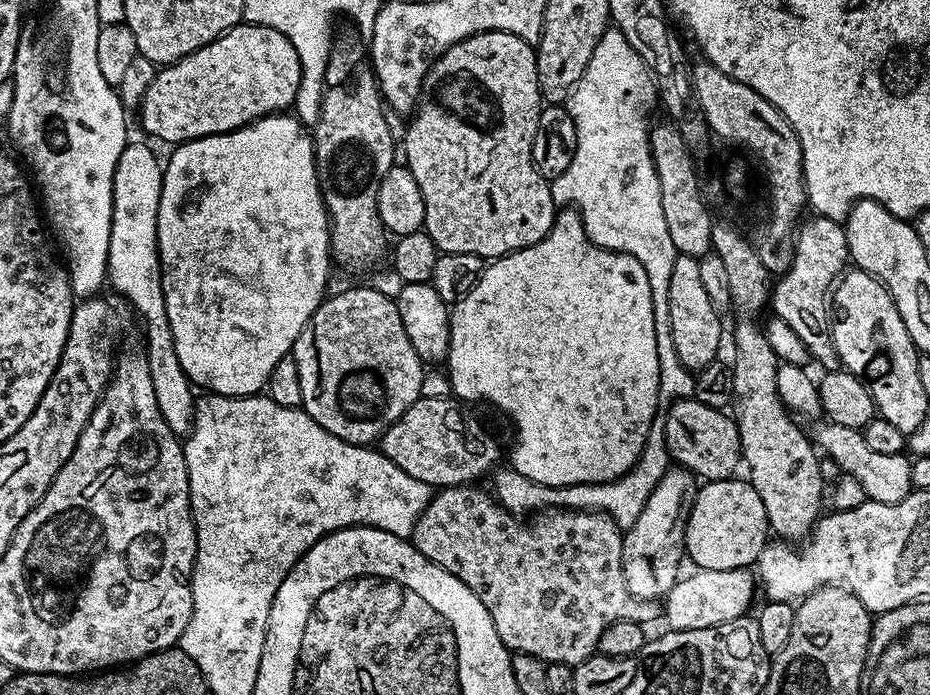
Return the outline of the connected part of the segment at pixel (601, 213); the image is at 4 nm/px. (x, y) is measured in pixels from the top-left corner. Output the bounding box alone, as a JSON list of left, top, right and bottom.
[551,26,678,314]

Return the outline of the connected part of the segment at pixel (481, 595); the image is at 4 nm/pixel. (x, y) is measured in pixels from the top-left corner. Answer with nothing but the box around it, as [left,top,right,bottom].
[410,486,662,666]

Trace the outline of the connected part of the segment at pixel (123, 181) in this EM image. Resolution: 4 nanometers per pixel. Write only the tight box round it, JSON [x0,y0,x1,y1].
[108,145,196,438]

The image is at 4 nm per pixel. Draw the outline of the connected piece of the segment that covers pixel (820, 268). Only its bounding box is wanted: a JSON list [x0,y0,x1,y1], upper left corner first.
[770,215,850,370]

